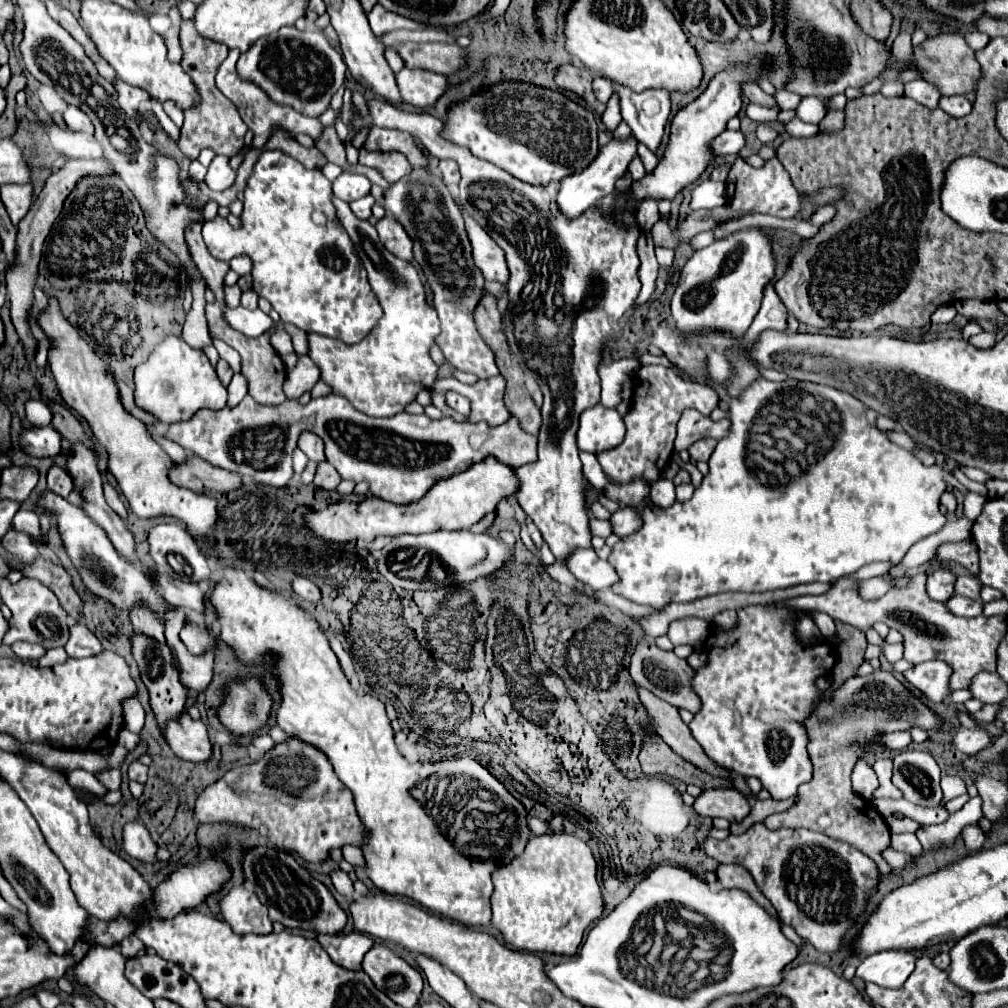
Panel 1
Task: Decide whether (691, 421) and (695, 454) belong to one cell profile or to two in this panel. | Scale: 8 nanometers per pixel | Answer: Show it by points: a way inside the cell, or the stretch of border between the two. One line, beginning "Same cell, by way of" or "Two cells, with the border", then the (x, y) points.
Two cells, with the border (688, 449), (703, 437), (715, 438), (718, 441)

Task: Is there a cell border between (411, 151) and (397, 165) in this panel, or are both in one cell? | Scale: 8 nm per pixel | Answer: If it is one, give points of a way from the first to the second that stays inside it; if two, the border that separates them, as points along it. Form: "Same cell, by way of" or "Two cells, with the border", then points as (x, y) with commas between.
Two cells, with the border (363, 147), (366, 147), (368, 150), (371, 151), (401, 152), (410, 161), (412, 167)

